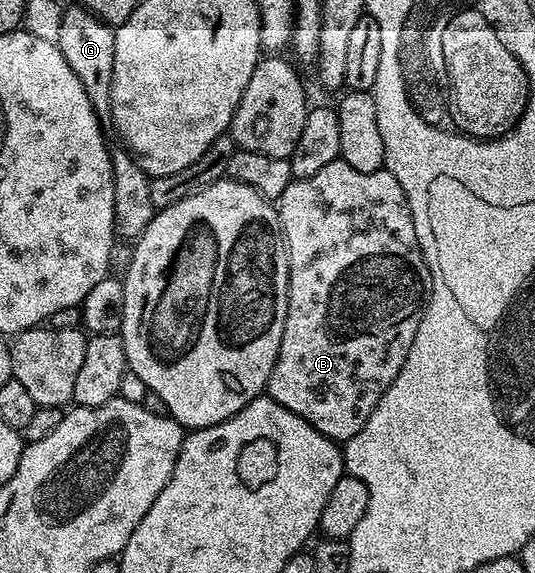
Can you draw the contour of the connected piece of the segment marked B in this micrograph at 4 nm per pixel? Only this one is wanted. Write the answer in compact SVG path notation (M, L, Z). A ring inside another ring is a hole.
M336 160L326 164L313 176L292 180L289 188L281 192L277 200L277 209L289 260L287 315L285 316L285 332L281 332L281 348L277 352L277 360L273 364L273 372L267 381L265 394L277 404L289 408L289 412L301 416L306 422L311 422L313 428L317 428L317 432L342 444L353 436L357 436L361 428L365 428L369 416L373 416L373 408L377 408L377 400L381 400L389 384L397 380L397 372L401 372L409 356L413 336L417 336L417 324L421 324L427 301L431 298L431 273L421 244L417 240L415 217L411 214L405 192L401 184L397 184L397 176L393 176L385 168L377 172L357 172L349 168L349 164Z

